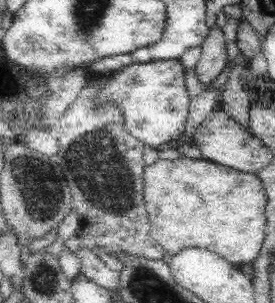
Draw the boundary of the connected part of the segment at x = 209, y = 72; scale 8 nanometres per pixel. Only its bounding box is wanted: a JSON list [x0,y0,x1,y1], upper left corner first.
[196,24,227,88]

